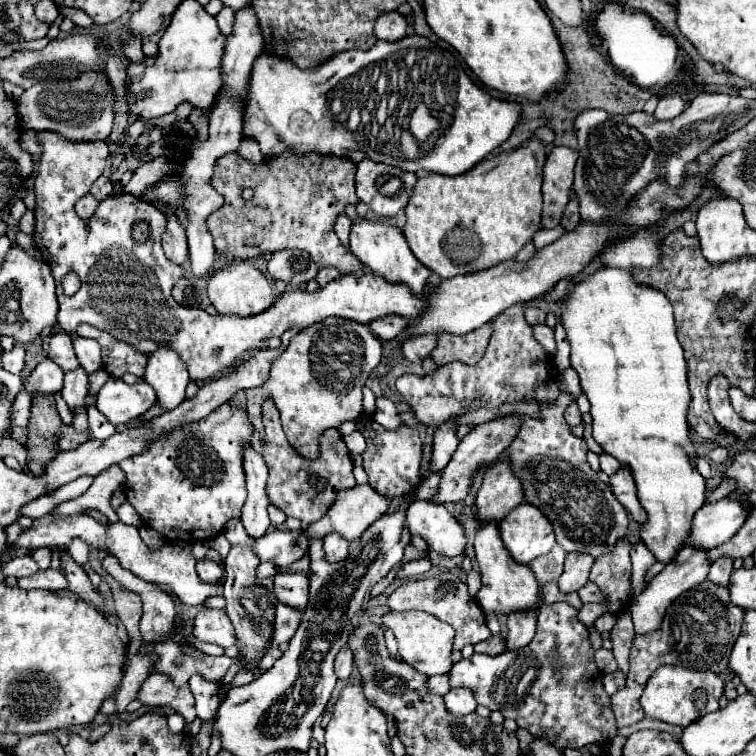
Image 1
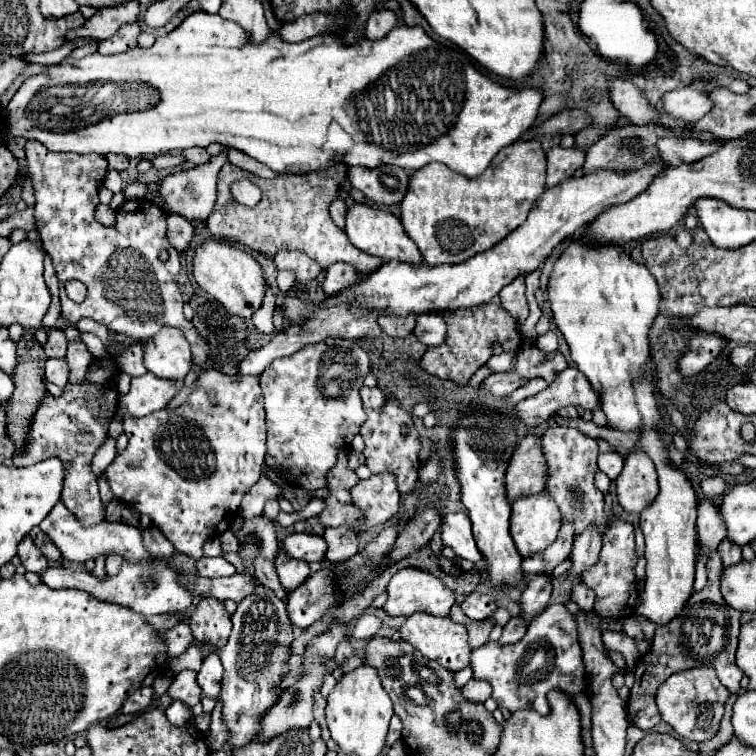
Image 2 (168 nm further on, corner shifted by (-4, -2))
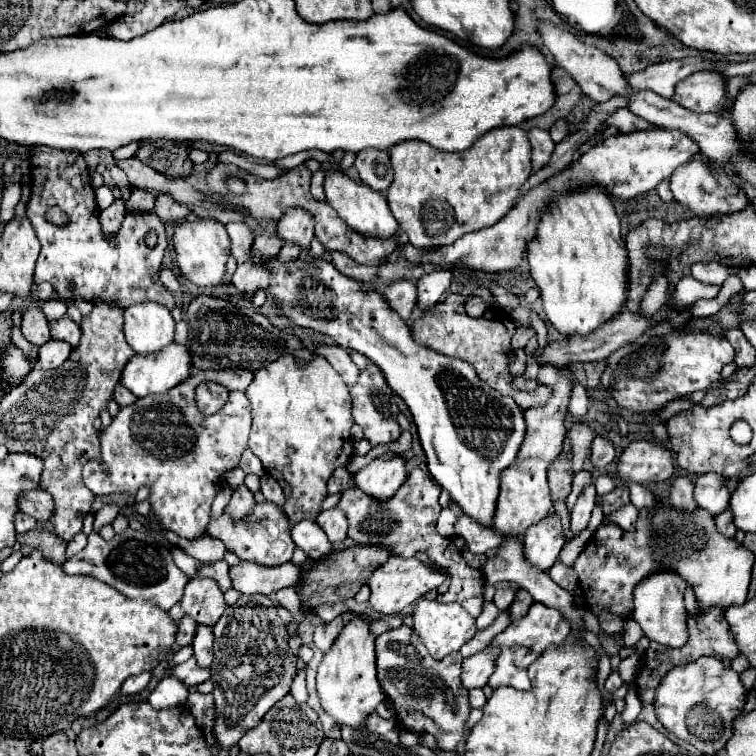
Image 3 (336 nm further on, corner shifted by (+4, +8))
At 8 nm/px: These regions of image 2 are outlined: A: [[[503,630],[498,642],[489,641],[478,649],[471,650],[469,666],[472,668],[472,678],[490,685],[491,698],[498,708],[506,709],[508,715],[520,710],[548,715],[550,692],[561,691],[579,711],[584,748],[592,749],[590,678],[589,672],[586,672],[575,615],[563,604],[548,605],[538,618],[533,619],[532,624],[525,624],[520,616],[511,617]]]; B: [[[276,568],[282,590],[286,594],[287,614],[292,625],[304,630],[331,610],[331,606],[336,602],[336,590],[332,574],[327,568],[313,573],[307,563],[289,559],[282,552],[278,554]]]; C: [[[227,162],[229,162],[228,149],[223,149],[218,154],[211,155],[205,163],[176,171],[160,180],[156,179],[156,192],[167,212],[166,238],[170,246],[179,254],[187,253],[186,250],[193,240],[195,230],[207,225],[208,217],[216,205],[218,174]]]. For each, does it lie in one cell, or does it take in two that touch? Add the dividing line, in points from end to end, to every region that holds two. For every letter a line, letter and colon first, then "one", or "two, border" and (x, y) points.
A: two, border (527, 624), (525, 633), (516, 642), (501, 645), (496, 642)
B: two, border (311, 572), (300, 586), (286, 595)
C: two, border (167, 214), (170, 213), (185, 218), (195, 229)

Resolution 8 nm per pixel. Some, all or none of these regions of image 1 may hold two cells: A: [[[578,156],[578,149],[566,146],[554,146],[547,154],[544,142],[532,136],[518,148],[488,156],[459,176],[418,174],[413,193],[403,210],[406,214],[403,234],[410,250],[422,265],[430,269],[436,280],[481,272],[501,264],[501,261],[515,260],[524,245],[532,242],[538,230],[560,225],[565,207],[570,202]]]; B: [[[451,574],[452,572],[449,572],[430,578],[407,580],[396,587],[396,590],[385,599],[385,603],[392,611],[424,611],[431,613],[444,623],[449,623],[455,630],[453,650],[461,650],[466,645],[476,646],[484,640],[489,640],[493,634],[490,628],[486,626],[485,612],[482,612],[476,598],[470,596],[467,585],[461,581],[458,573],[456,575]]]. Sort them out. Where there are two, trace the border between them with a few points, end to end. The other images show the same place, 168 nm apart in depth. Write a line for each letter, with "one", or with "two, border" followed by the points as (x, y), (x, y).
A: two, border (547, 154), (542, 168), (542, 184), (540, 187), (542, 194), (541, 227)
B: one

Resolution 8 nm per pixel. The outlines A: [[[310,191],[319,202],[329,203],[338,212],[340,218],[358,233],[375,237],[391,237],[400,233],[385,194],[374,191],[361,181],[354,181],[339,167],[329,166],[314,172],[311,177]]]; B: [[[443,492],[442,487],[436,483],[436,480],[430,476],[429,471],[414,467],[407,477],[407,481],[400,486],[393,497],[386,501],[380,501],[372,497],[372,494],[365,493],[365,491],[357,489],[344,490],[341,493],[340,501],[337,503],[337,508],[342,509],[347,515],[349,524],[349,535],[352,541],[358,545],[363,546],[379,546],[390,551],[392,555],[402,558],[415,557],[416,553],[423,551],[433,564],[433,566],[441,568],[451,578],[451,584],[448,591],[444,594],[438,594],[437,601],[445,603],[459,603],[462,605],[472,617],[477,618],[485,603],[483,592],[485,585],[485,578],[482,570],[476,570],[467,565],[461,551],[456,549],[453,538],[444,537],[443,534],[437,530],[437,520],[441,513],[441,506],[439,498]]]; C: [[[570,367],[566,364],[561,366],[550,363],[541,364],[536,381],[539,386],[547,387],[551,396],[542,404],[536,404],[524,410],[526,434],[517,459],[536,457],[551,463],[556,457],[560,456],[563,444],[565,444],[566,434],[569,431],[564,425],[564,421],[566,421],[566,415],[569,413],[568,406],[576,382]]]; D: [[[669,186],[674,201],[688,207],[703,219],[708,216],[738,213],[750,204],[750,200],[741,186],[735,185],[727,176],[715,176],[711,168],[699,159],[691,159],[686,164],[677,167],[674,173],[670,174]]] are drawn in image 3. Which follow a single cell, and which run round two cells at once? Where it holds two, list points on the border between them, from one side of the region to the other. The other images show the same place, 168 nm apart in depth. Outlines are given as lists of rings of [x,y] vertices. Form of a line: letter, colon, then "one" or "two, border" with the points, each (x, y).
A: two, border (325, 169), (322, 184), (325, 201)
B: one
C: one
D: one

